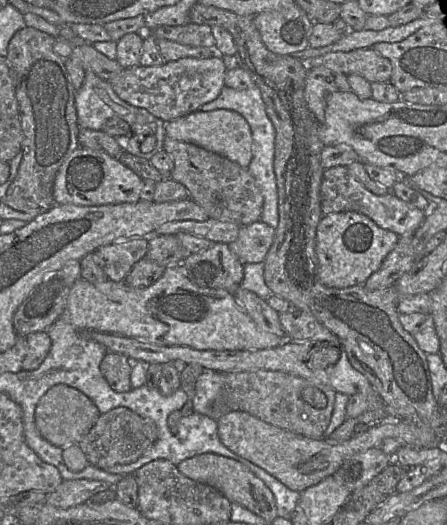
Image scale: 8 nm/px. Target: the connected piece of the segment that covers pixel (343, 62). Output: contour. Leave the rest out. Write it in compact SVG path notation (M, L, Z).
M361 48L349 52L331 52L303 61L307 71L325 67L334 74L357 74L369 83L390 82L392 64L373 48Z

